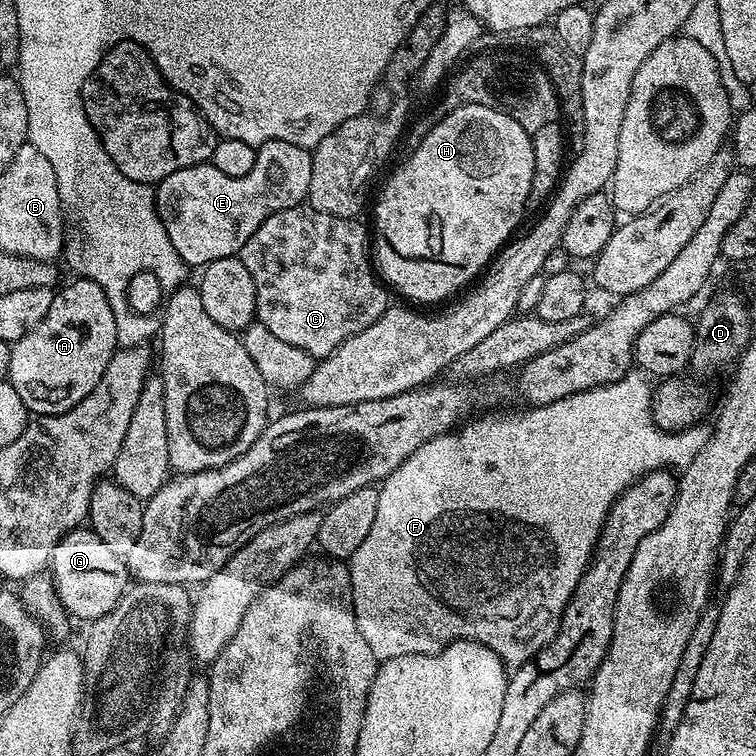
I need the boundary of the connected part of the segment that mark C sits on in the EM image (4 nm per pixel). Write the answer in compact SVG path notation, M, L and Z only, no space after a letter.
M297 206L282 210L280 213L271 214L270 217L262 222L258 230L254 231L254 234L250 236L239 252L240 261L246 266L246 270L250 270L250 278L254 278L256 320L260 321L262 326L270 330L270 333L274 334L275 337L282 338L284 342L308 352L309 355L315 358L329 356L335 348L342 346L342 342L346 342L346 338L366 330L366 326L374 326L374 322L378 322L378 318L382 318L382 314L390 307L389 293L386 291L385 285L378 279L377 273L374 271L373 261L370 259L369 229L367 232L359 224L360 222L356 218L347 220L346 218L338 218L334 214L322 214L322 210L314 210L307 206Z

